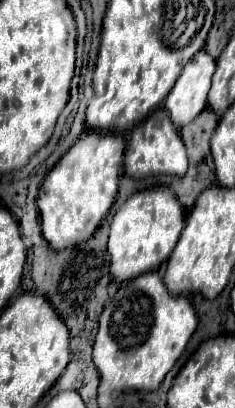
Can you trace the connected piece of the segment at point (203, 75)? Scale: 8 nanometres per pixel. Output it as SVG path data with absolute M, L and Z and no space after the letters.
M204 50L196 52L196 56L192 56L192 60L184 66L184 72L176 80L164 104L176 128L186 126L206 108L212 74L214 58Z

